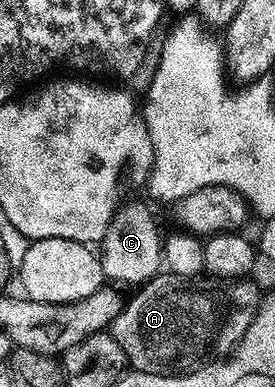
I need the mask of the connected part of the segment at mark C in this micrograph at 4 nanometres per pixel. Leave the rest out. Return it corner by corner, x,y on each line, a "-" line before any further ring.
125,200
123,204
117,208
117,211
112,216
112,221
106,227
106,231
104,232
104,238
98,242
98,253
100,259
100,265
104,268
104,276
107,278
109,282
112,283
120,283
116,281
140,281
136,283
148,283
151,282
152,278
157,276
161,272
162,266
160,266
160,261
162,265
162,236
160,237
160,229
156,226
156,221
152,218
152,213
147,209
146,206
143,205
140,201
128,201

